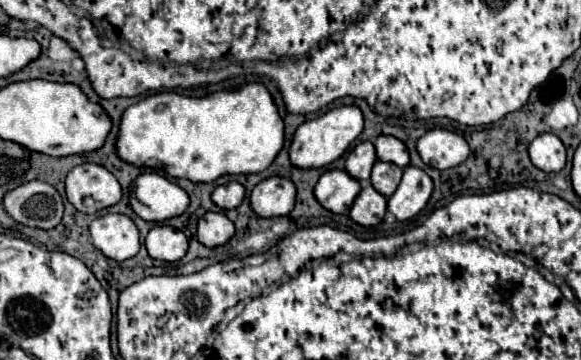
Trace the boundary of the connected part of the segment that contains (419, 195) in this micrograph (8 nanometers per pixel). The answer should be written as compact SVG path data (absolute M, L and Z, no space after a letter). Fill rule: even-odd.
M407 165L397 191L387 199L387 209L399 221L407 221L427 205L431 193L433 193L431 177L423 169Z

